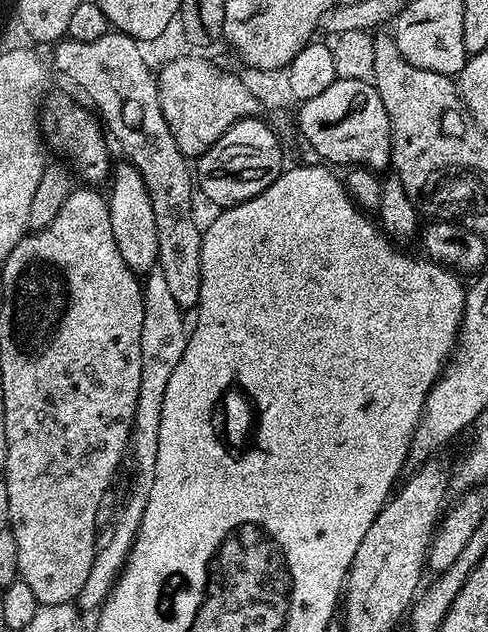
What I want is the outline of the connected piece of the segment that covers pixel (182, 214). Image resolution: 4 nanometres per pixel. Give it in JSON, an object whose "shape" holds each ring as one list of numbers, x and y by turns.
{"shape":[[110,29,105,36,97,41,77,41,64,38,52,44,53,65,52,70,66,75,91,102,99,116,104,130,111,136,112,142,121,146,121,151,128,162,139,169,143,177,143,185,147,185,147,197,151,197,151,209,155,209,155,233,159,233,159,253,157,261,164,280,167,281,168,290,172,292,175,301,182,309,196,308,201,288,201,236,202,224,197,224,193,216,193,191,195,195,195,171,190,160,175,145,175,136,163,117,163,109,159,101,157,76,154,68,149,68,145,55,141,52,142,44,122,31]]}

